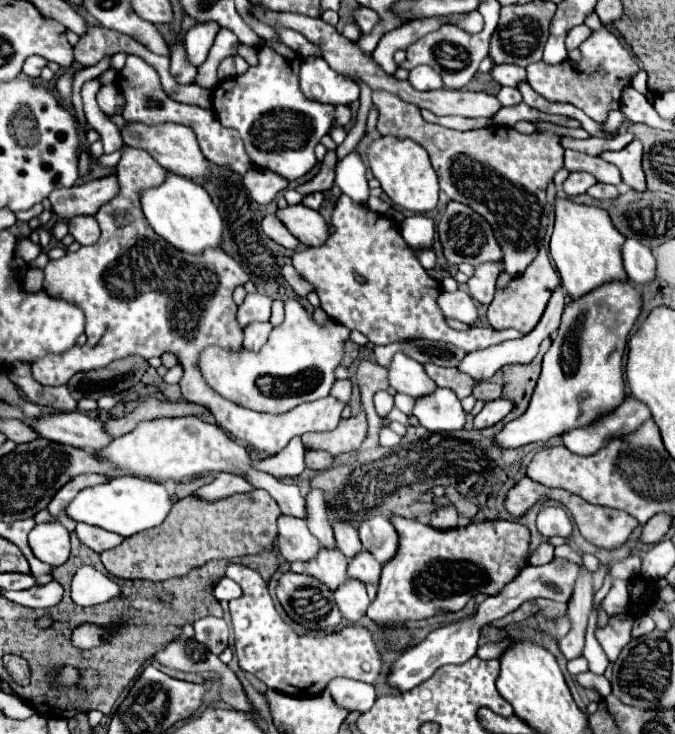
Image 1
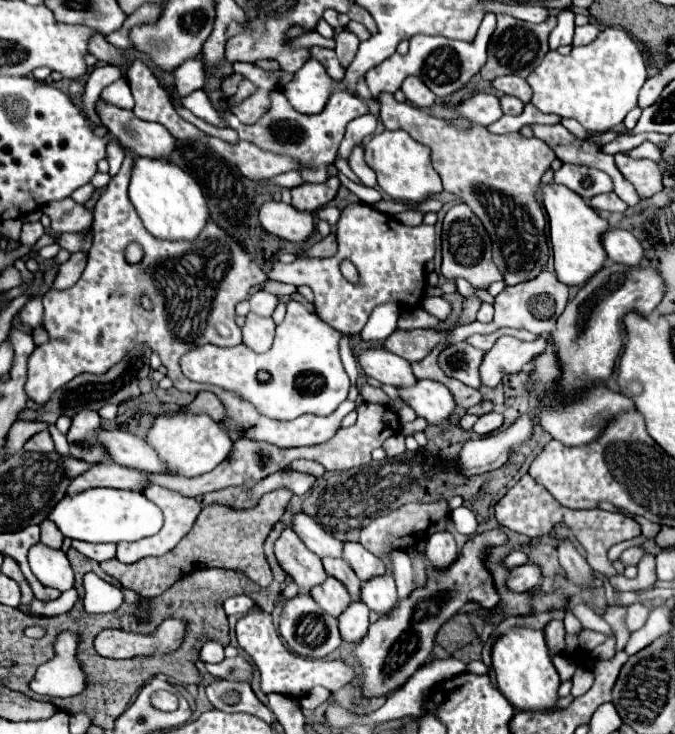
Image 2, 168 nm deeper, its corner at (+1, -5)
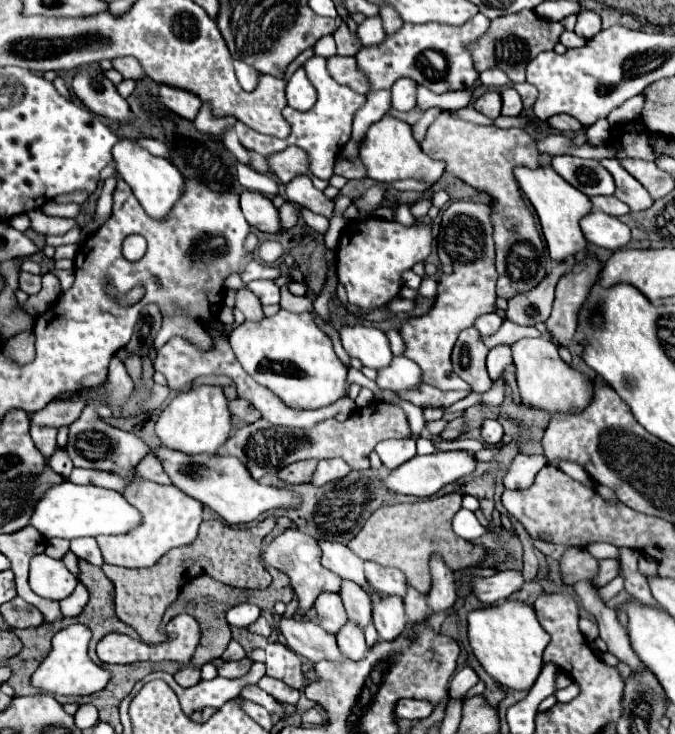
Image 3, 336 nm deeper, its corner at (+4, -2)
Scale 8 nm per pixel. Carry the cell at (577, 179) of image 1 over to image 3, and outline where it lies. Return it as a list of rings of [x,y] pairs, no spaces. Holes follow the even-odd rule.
[[[558,155],[552,159],[554,171],[564,177],[572,187],[588,197],[614,195],[614,179],[600,165],[598,159],[578,159],[572,155]]]

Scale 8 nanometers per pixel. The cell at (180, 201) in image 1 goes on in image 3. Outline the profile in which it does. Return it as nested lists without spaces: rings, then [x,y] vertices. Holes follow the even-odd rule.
[[[120,139],[118,145],[114,145],[112,153],[114,153],[114,163],[116,163],[118,175],[130,185],[130,189],[134,191],[136,199],[146,209],[146,213],[154,219],[166,217],[168,211],[174,207],[174,203],[182,195],[182,185],[184,185],[182,173],[170,161],[150,155],[134,139]]]

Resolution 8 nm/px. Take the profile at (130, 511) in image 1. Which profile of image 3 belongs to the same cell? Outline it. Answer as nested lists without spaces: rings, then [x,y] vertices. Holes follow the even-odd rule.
[[[62,481],[60,485],[50,487],[50,491],[46,491],[46,497],[38,501],[38,505],[34,507],[30,525],[36,527],[46,539],[52,539],[52,537],[76,539],[76,537],[126,533],[132,527],[140,525],[140,521],[142,521],[140,513],[132,505],[128,505],[128,501],[118,491]]]

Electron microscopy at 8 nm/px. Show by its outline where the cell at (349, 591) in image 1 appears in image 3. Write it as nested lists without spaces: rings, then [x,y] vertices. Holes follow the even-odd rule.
[[[348,623],[342,627],[342,631],[336,635],[338,639],[338,647],[344,653],[344,657],[352,659],[352,661],[360,661],[366,655],[366,641],[364,641],[364,631],[354,625]]]

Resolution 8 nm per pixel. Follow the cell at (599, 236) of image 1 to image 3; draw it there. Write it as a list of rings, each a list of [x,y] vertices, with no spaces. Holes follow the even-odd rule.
[[[552,165],[536,167],[536,169],[516,167],[514,177],[518,181],[520,191],[528,197],[528,201],[532,203],[532,207],[540,219],[540,227],[542,227],[550,257],[554,261],[566,261],[570,255],[576,255],[578,251],[586,251],[586,239],[580,229],[580,219],[592,211],[590,199],[584,193],[580,193],[578,189],[570,187],[570,183],[562,181],[562,177],[558,177],[558,173],[554,173]]]

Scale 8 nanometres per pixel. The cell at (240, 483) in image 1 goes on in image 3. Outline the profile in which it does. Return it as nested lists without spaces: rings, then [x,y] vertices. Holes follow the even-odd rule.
[[[322,459],[318,463],[318,469],[314,473],[312,483],[314,485],[326,485],[330,481],[338,481],[342,477],[346,477],[350,473],[350,465],[346,465],[346,461],[342,459]]]

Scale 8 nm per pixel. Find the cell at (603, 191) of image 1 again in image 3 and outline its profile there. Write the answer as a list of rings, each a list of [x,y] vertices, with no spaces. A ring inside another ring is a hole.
[[[610,195],[610,197],[592,197],[592,207],[596,211],[604,211],[608,215],[614,215],[614,217],[622,217],[626,213],[630,213],[630,207],[626,203],[622,203],[618,197]]]

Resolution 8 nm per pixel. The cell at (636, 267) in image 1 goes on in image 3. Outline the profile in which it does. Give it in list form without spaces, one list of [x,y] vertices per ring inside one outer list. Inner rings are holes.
[[[590,211],[580,221],[582,233],[586,241],[606,247],[606,249],[622,249],[630,241],[630,229],[620,219],[606,215],[602,211]]]

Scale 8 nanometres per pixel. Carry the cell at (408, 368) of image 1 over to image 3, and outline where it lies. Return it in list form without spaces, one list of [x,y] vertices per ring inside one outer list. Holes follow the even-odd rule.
[[[344,323],[340,327],[340,339],[350,357],[358,357],[362,365],[380,369],[392,359],[392,351],[384,331],[358,323]]]

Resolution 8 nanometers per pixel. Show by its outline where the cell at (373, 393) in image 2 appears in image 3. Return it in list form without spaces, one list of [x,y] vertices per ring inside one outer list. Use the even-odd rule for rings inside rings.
[[[289,283],[283,285],[280,288],[280,307],[288,311],[297,313],[310,311],[319,320],[323,321],[323,319],[316,313],[312,301],[308,298],[298,298],[292,295],[290,291],[288,291],[288,285]]]

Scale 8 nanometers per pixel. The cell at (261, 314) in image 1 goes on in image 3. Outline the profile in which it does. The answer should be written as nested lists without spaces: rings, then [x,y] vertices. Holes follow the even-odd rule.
[[[252,281],[248,287],[256,293],[262,305],[272,305],[280,303],[280,287],[274,281]]]

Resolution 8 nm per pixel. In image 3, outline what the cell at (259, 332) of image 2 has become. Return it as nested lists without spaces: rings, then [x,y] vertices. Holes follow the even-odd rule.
[[[246,287],[236,293],[236,309],[240,309],[244,313],[246,321],[258,321],[258,319],[264,317],[258,297]]]

